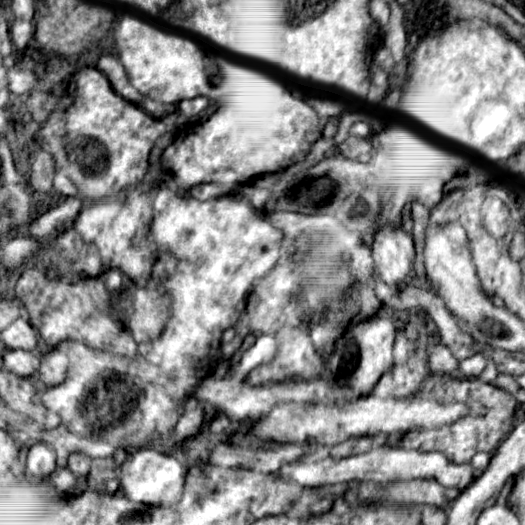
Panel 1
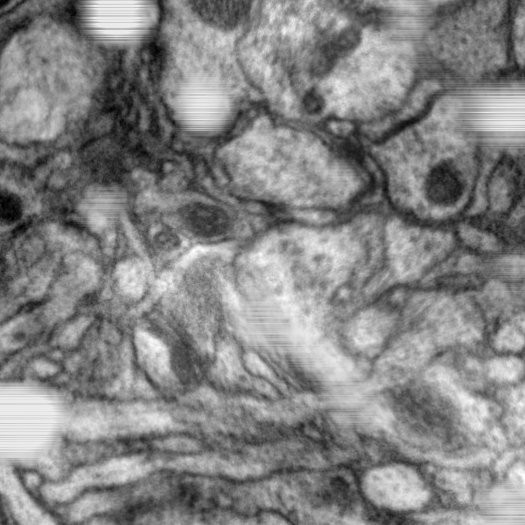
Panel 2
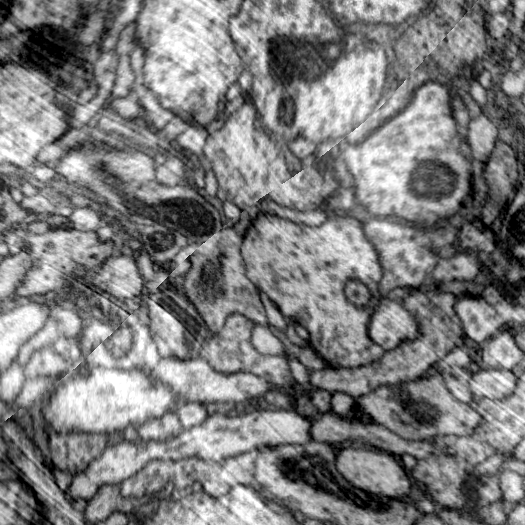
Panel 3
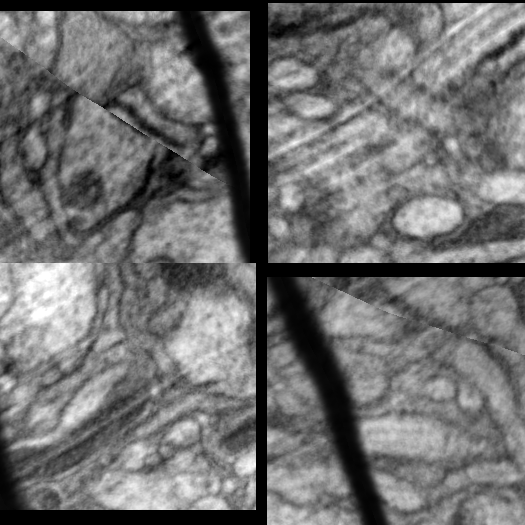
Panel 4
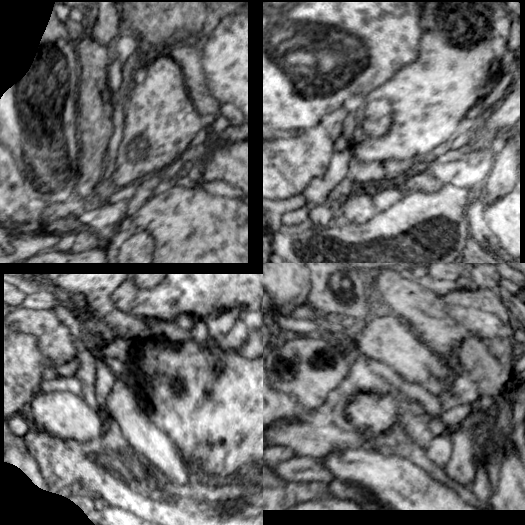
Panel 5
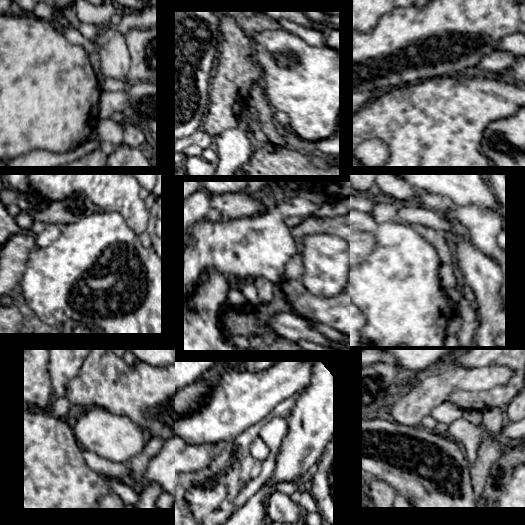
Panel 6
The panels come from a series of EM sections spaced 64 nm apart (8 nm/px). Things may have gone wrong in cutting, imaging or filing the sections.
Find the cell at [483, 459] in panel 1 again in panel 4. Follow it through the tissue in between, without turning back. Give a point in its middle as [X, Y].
[501, 473]

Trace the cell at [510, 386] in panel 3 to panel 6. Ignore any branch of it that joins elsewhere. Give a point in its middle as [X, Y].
[193, 208]

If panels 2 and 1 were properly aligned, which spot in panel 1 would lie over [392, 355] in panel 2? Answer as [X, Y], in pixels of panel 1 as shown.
[120, 340]

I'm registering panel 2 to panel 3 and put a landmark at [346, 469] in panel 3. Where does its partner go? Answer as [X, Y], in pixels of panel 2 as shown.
[368, 489]

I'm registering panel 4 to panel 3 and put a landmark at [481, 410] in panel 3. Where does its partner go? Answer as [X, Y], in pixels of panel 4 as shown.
[320, 128]

